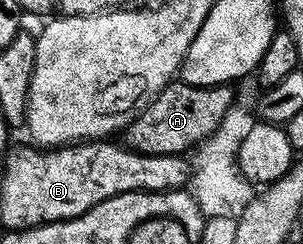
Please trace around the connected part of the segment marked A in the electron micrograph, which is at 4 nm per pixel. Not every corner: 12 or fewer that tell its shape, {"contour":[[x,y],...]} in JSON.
{"contour":[[175,80],[126,127],[141,154],[185,155],[235,87]]}

